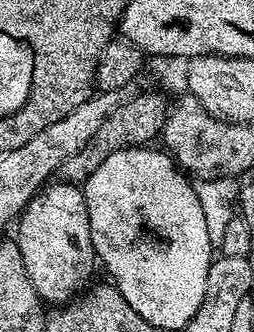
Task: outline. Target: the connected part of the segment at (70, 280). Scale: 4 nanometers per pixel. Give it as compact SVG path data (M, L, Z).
M54 181L43 187L18 216L17 227L16 242L20 257L24 257L24 269L28 269L36 293L47 304L69 303L91 282L96 256L90 232L90 205L79 184Z

